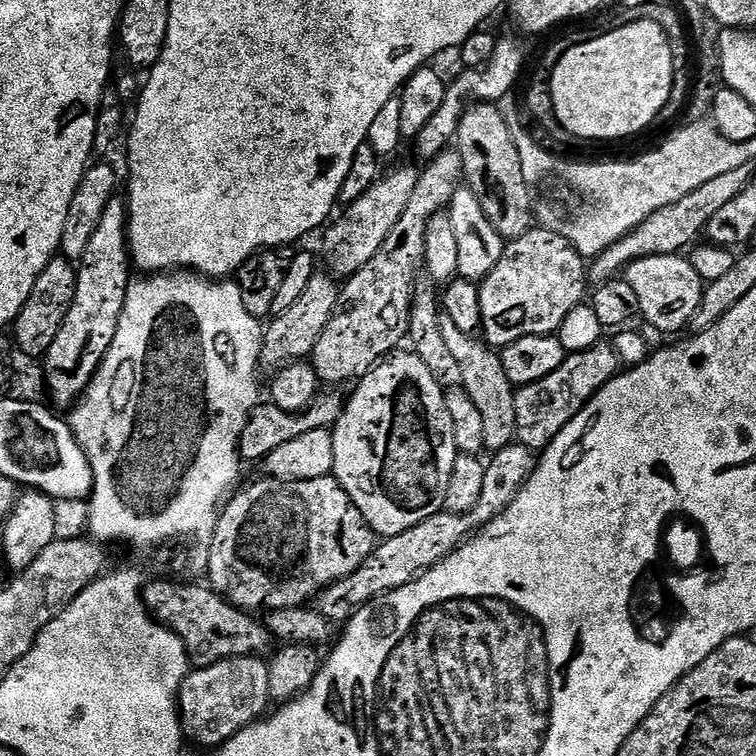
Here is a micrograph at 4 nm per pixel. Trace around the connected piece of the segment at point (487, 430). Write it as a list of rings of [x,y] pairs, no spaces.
[[[441,315],[440,326],[442,338],[446,340],[446,346],[450,346],[450,354],[454,354],[454,358],[458,358],[458,366],[462,366],[462,387],[467,392],[470,402],[478,406],[478,414],[482,416],[482,438],[485,449],[489,453],[502,450],[507,444],[516,440],[514,418],[516,393],[510,378],[506,378],[506,370],[502,370],[499,355],[476,336],[462,334],[462,330],[458,330],[458,326],[454,326],[454,322],[450,322],[448,316]]]

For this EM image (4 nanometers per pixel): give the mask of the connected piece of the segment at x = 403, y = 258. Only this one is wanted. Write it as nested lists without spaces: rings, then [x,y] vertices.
[[[456,150],[439,152],[433,160],[423,165],[418,186],[414,186],[414,194],[410,194],[410,202],[406,202],[406,210],[402,218],[390,230],[390,238],[382,242],[382,250],[362,266],[352,276],[347,277],[346,283],[341,287],[338,306],[335,314],[330,318],[326,330],[322,330],[322,338],[318,338],[318,346],[314,346],[310,363],[316,372],[317,381],[324,386],[340,386],[347,380],[359,381],[370,369],[376,367],[381,360],[387,360],[405,343],[408,334],[408,319],[412,309],[412,296],[416,292],[418,269],[424,263],[426,250],[426,228],[435,215],[443,213],[448,203],[454,198],[457,188],[461,187],[463,177],[462,158]]]

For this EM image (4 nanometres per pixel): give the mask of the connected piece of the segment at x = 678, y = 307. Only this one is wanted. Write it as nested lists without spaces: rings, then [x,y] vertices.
[[[680,254],[642,258],[624,269],[622,279],[638,298],[642,320],[644,316],[645,322],[660,332],[680,332],[684,327],[687,329],[702,302],[706,287],[706,281],[700,277],[698,270],[694,270],[691,259]]]

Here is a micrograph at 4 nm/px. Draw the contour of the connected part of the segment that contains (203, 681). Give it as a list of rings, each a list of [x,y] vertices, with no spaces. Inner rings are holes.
[[[235,656],[209,668],[189,671],[178,697],[183,735],[187,739],[189,736],[194,743],[201,744],[205,750],[219,748],[230,738],[234,738],[234,734],[255,724],[269,711],[268,707],[270,708],[270,670],[268,660],[260,656]]]

